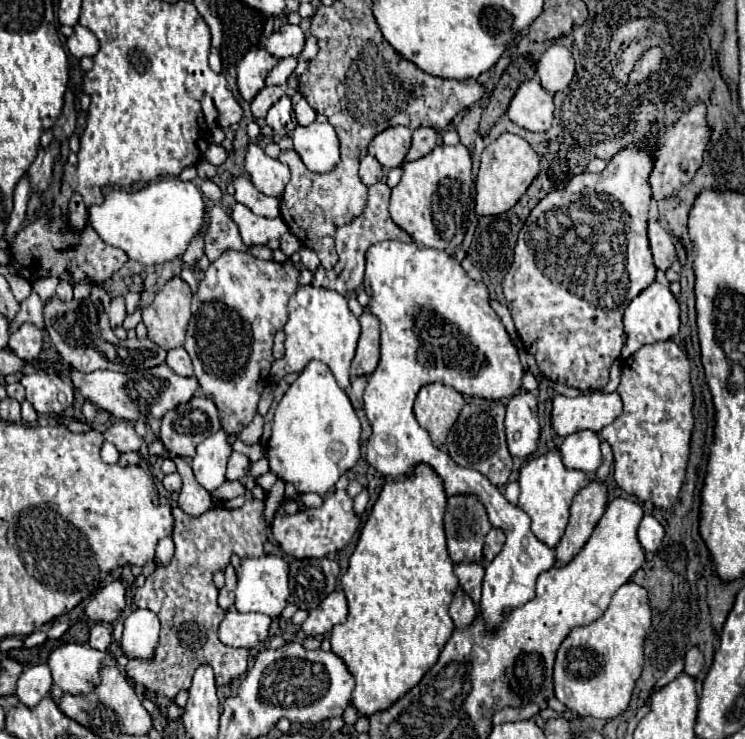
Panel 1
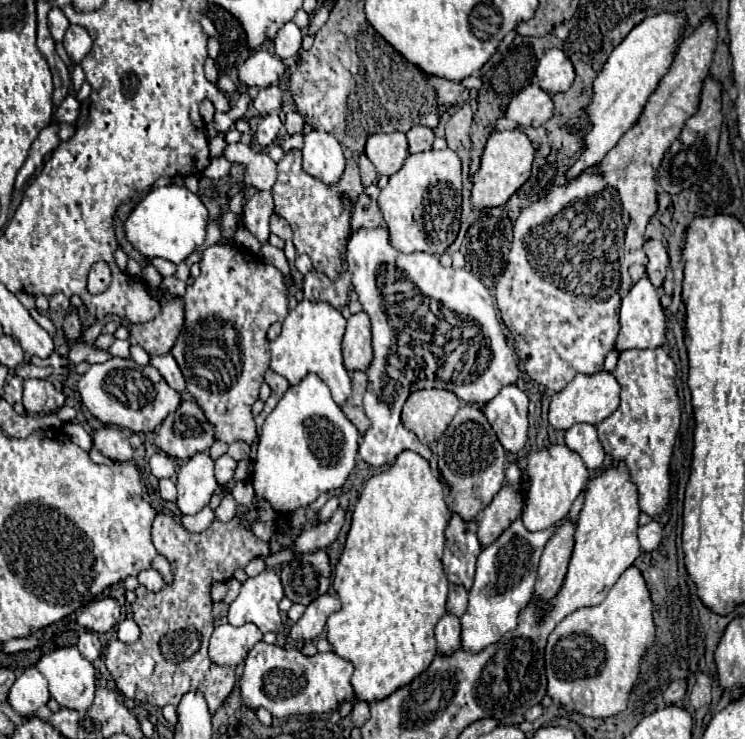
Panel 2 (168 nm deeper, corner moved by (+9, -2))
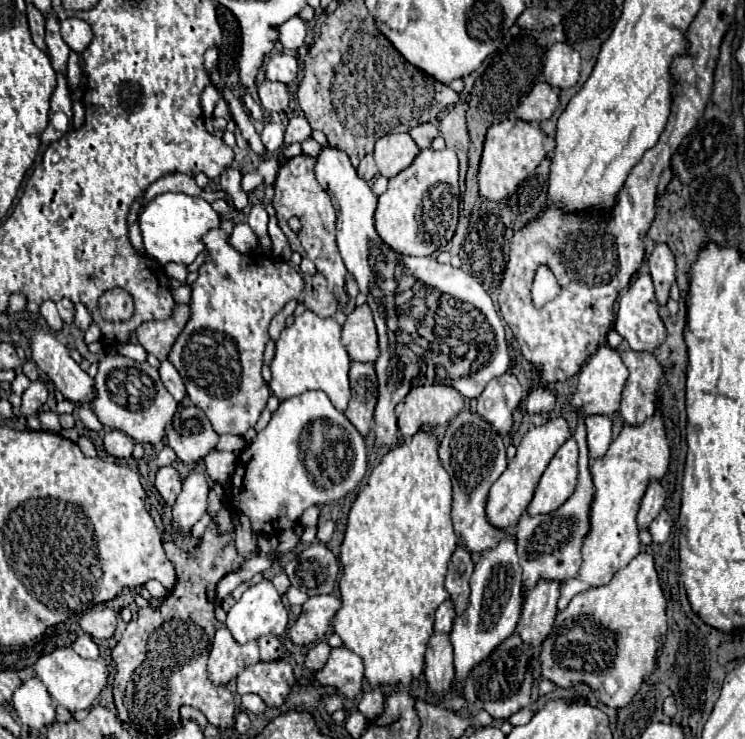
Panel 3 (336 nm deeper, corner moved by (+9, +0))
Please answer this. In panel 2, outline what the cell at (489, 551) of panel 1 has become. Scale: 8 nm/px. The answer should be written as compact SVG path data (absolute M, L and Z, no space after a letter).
M504 486L494 500L480 512L478 540L482 546L490 546L496 538L522 514L522 496L516 486Z

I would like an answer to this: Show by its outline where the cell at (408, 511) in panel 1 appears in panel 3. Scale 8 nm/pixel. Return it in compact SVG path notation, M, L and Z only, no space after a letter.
M422 426L412 438L406 438L382 456L350 508L340 550L342 608L334 616L334 632L344 640L348 650L364 660L364 676L372 686L400 682L406 686L424 670L424 652L434 632L434 612L448 600L444 578L450 556L458 546L450 506L452 484L438 458L438 438Z

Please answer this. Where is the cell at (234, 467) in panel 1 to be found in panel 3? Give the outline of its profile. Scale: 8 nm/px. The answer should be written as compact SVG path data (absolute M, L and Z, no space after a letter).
M212 450L204 458L206 472L214 482L228 482L234 468L236 468L236 454L234 452L220 452Z

